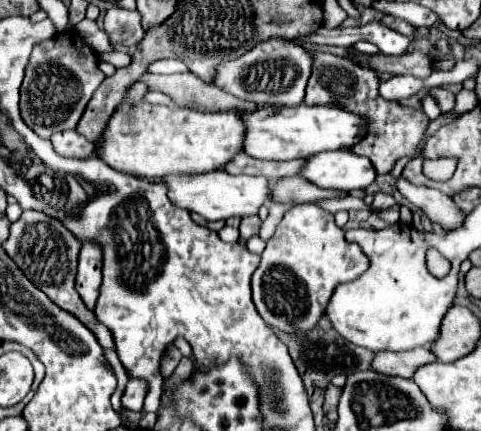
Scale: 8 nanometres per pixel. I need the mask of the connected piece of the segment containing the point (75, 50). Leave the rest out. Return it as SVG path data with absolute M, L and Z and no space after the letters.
M75 31L73 37L69 33L59 33L47 41L41 41L33 47L25 69L21 85L21 117L39 137L45 139L49 139L55 131L75 129L89 99L103 79L105 75L99 69L97 53Z

